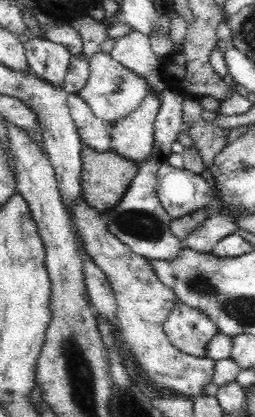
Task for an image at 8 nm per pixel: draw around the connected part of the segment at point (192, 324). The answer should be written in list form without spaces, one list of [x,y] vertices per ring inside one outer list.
[[[177,300],[164,331],[171,344],[185,354],[197,358],[205,357],[205,346],[213,334],[217,334],[215,323],[205,314],[189,308]]]

